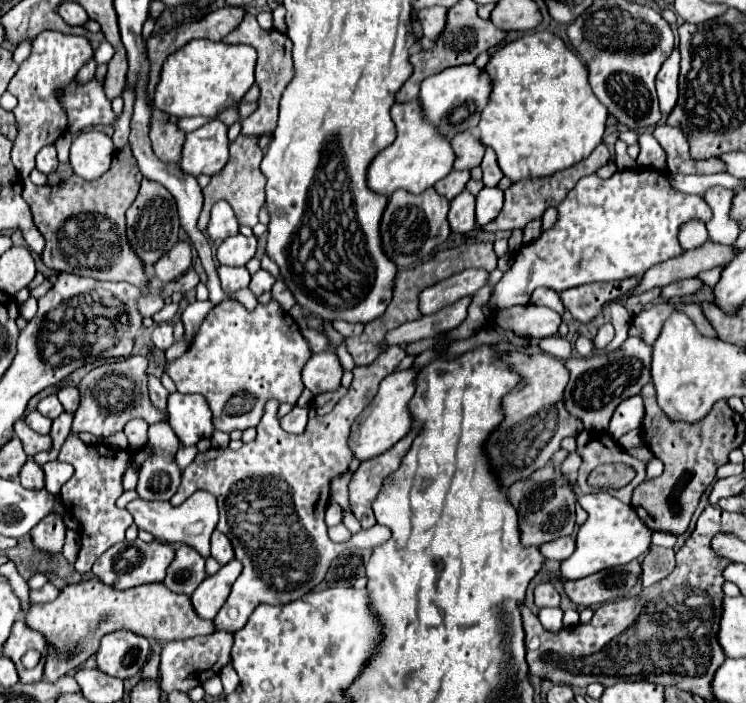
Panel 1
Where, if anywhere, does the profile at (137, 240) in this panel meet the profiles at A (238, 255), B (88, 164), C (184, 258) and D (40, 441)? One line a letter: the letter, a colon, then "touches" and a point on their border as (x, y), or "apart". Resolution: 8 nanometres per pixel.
A: apart
B: apart
C: touches (165, 254)
D: apart

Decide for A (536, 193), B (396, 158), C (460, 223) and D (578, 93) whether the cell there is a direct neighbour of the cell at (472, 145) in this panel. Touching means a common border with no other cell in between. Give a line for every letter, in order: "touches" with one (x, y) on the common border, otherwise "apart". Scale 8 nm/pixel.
A: apart
B: touches (453, 152)
C: apart
D: touches (479, 139)

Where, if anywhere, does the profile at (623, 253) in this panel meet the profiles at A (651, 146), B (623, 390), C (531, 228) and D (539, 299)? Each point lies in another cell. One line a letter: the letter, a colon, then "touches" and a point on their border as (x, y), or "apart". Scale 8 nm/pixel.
A: touches (647, 168)
B: apart
C: touches (533, 240)
D: touches (543, 287)

